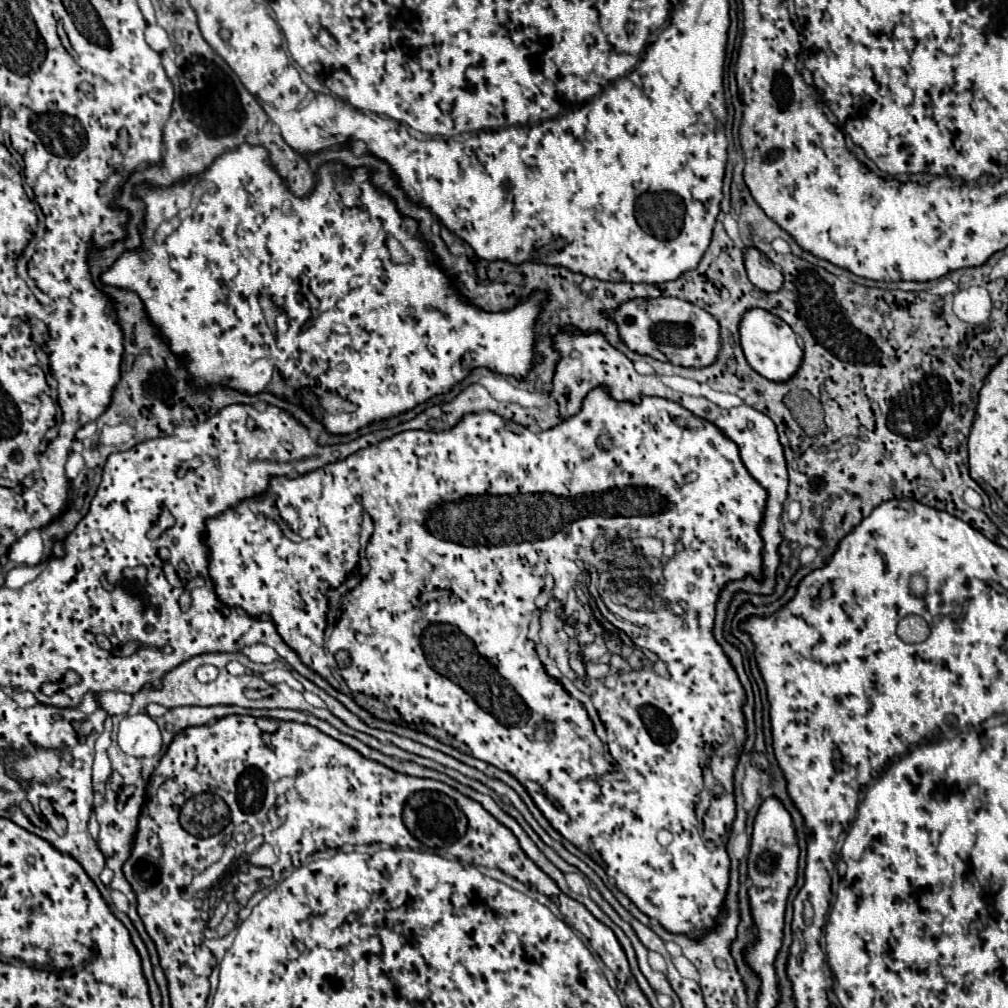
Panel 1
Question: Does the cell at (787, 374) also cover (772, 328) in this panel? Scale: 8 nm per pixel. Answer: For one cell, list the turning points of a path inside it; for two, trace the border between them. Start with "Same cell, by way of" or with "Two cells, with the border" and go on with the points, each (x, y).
Same cell, by way of (780, 351)

